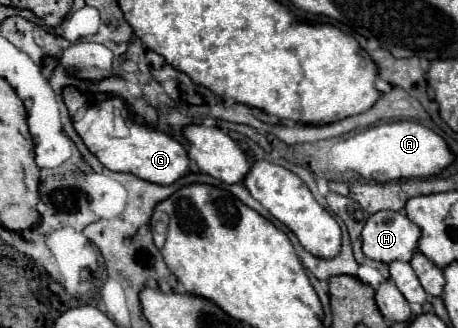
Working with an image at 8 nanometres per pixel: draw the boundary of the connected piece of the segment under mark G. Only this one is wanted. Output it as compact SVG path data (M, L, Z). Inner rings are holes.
M74 88L64 90L64 102L70 110L70 116L74 120L74 128L88 146L88 150L108 168L114 172L130 172L138 178L146 178L146 182L154 182L160 186L170 186L178 178L186 176L190 172L190 158L188 152L180 142L176 142L172 136L158 132L146 124L138 124L134 118L130 118L130 112L124 104L124 100L112 96L98 96L100 102L90 102L88 96L80 94ZM120 110L120 114L126 118L130 134L128 136L114 136L114 116L112 112Z

